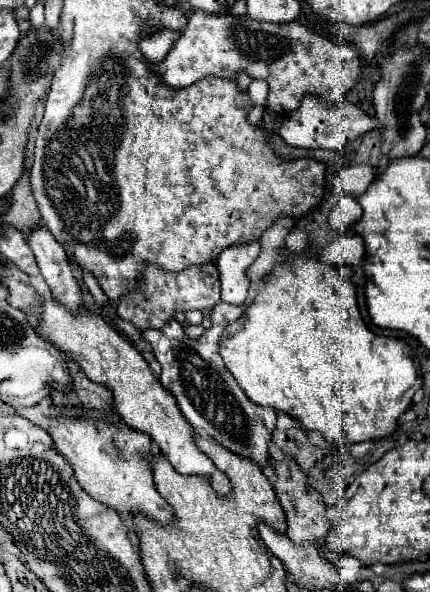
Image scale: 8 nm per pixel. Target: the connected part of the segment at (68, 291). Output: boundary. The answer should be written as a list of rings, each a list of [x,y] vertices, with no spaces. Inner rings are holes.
[[[44,226],[28,234],[28,244],[36,256],[40,274],[46,280],[54,300],[58,300],[72,314],[76,314],[84,306],[84,300],[80,286],[72,276],[72,268],[68,264],[64,248],[54,240],[54,236]]]

